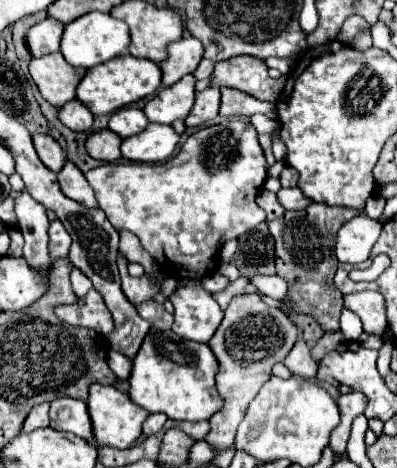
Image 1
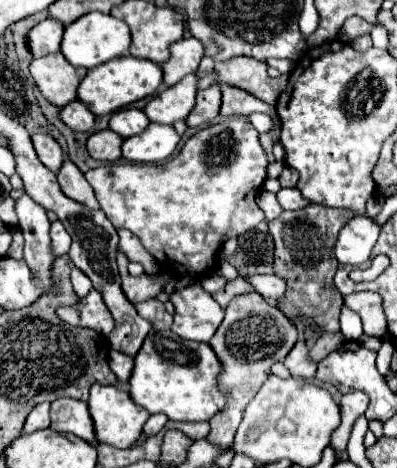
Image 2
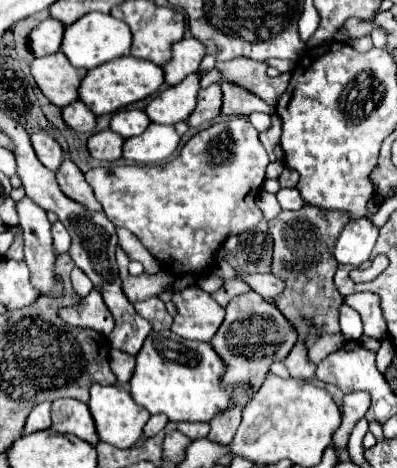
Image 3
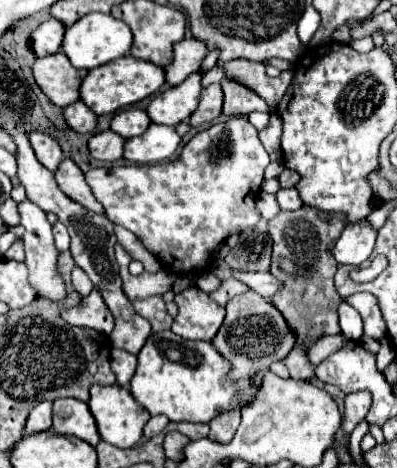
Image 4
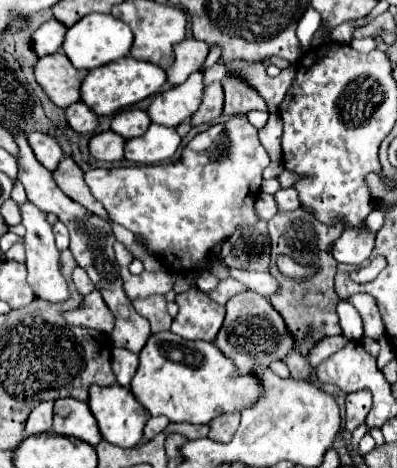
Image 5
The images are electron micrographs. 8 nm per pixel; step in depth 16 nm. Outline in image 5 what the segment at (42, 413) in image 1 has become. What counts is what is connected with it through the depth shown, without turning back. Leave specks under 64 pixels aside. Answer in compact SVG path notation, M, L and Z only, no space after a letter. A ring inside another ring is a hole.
M40 402L28 416L26 434L40 434L52 430L52 402Z

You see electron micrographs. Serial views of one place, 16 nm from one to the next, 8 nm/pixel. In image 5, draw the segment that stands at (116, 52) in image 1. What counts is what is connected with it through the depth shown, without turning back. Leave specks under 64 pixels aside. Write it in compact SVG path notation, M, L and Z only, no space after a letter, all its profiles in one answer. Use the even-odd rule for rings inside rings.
M92 12L88 16L84 16L82 20L78 20L74 26L68 28L62 50L68 56L68 60L76 66L76 68L98 68L102 64L108 64L112 60L118 60L122 56L130 54L130 46L132 46L132 30L128 24L124 24L122 20L114 18L112 14L100 14L100 12Z

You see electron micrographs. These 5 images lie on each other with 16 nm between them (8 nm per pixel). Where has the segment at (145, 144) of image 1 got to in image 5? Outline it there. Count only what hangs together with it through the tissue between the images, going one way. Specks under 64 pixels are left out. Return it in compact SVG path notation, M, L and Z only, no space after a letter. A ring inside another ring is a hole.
M150 124L140 138L126 140L124 158L134 164L160 164L174 156L182 138L174 128Z

